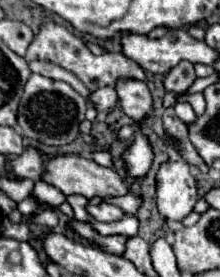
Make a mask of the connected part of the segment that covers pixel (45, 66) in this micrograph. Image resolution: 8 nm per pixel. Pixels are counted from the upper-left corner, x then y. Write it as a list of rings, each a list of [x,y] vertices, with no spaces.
[[[29,62],[29,68],[31,68],[31,72],[37,72],[37,74],[43,74],[43,76],[47,76],[47,78],[51,78],[51,80],[63,80],[63,82],[67,82],[69,86],[73,86],[83,98],[89,98],[91,96],[91,92],[87,90],[87,86],[83,86],[83,82],[75,76],[75,74],[71,74],[69,70],[65,70],[65,68],[61,68],[61,66],[57,66],[57,64],[51,64],[51,62]]]

